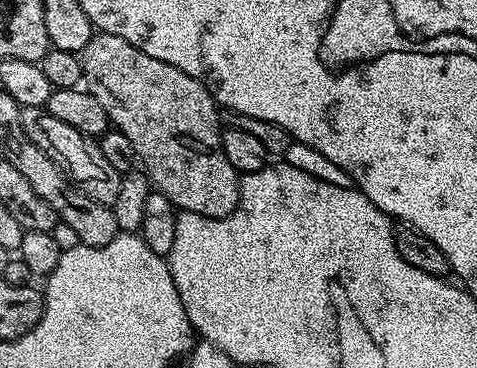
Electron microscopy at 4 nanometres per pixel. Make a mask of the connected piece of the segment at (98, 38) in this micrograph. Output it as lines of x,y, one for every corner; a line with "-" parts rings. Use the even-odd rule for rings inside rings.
101,32
95,33
94,37
88,40
88,44
80,52
80,57
82,59
82,77
85,89
89,90
92,96
96,96
96,100
100,100
100,105
103,106
104,112
117,130
124,132
124,136
128,136
128,140
132,140
132,148
137,161
141,165
142,162
146,165
144,173
156,187
157,193
168,196
168,200
172,200
172,204
179,211
187,210
193,214
208,216
209,218
223,218
231,214
238,206
240,175
237,170
232,168
232,164
228,164
228,156
224,156
220,107
214,101
214,97
210,95
209,90
202,83
197,82
195,78
188,76
188,72
180,72
180,68
176,68
172,64
164,64
164,60
156,60
156,56
148,56
148,52
140,52
140,48
132,48
132,44
128,44
128,40
120,40
120,36
112,36
111,34
103,34

